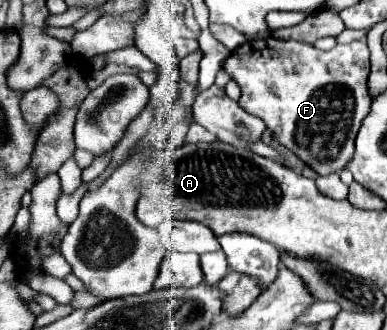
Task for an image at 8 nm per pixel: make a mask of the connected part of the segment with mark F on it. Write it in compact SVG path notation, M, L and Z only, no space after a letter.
M275 37L255 39L231 53L225 61L225 71L241 87L241 109L263 119L273 139L297 155L317 175L339 173L349 165L355 153L357 131L371 109L371 95L367 89L369 49L365 39L349 45L335 45L331 51L319 51L307 43L281 41Z

